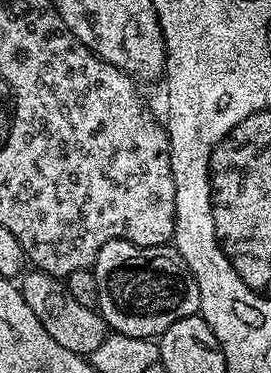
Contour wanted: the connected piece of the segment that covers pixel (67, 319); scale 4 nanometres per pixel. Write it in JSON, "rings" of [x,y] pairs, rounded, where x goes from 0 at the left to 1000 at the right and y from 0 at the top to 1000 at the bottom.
{"rings":[[[111,721],[77,740],[74,777],[81,807],[103,818],[103,828],[118,828],[118,839],[133,839],[133,861],[148,861],[148,871],[162,871],[181,898],[218,925],[236,925],[236,936],[295,957],[328,957],[354,925],[369,925],[391,909],[399,879],[376,847],[343,823],[292,818],[269,802],[266,786],[251,786],[232,751],[159,727]]]}

